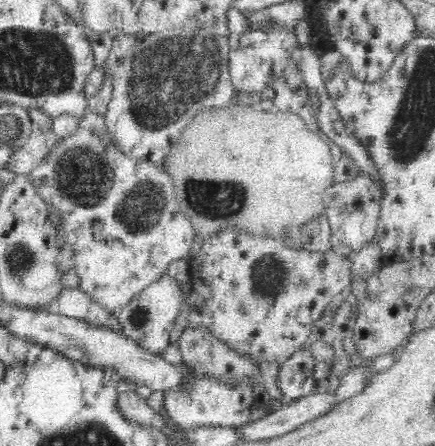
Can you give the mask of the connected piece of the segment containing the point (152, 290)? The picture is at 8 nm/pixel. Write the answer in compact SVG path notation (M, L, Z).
M167 273L150 282L125 307L118 310L123 334L155 355L161 355L169 344L169 334L184 307L182 285Z

